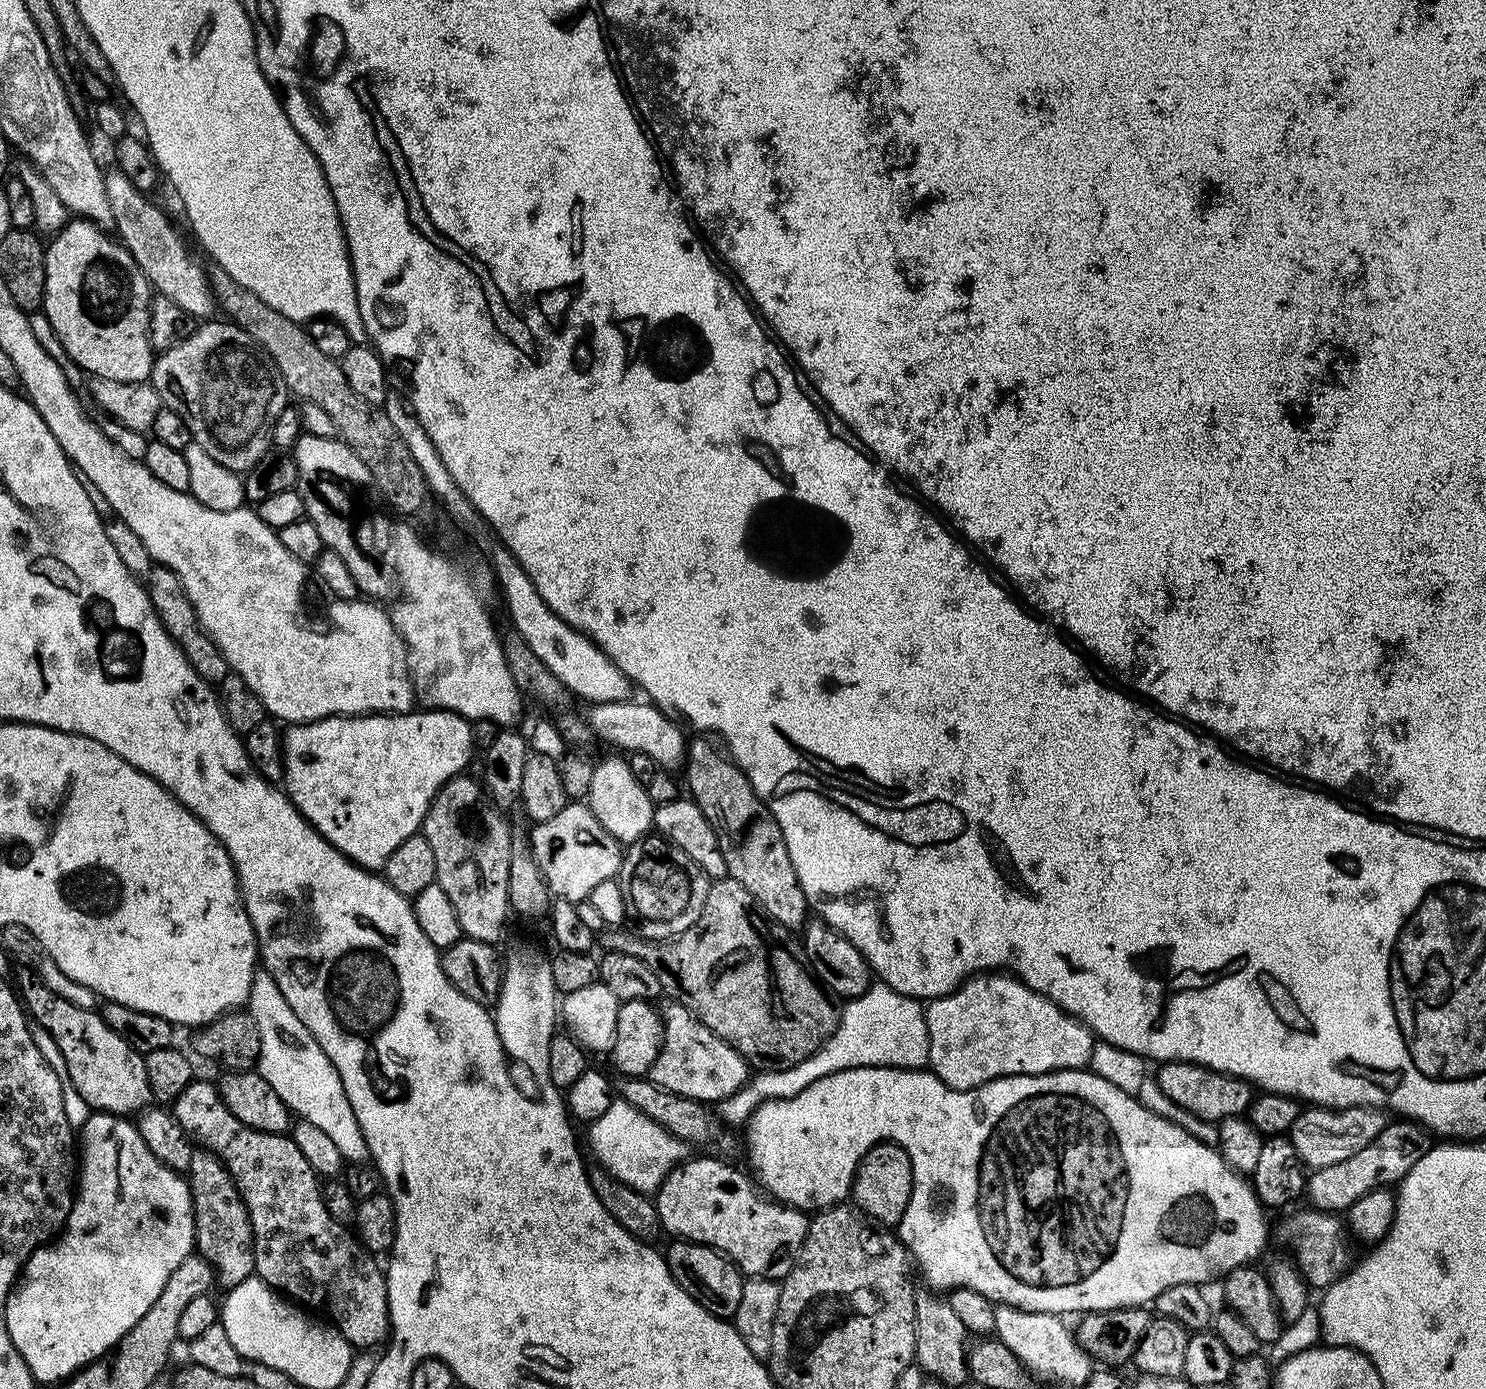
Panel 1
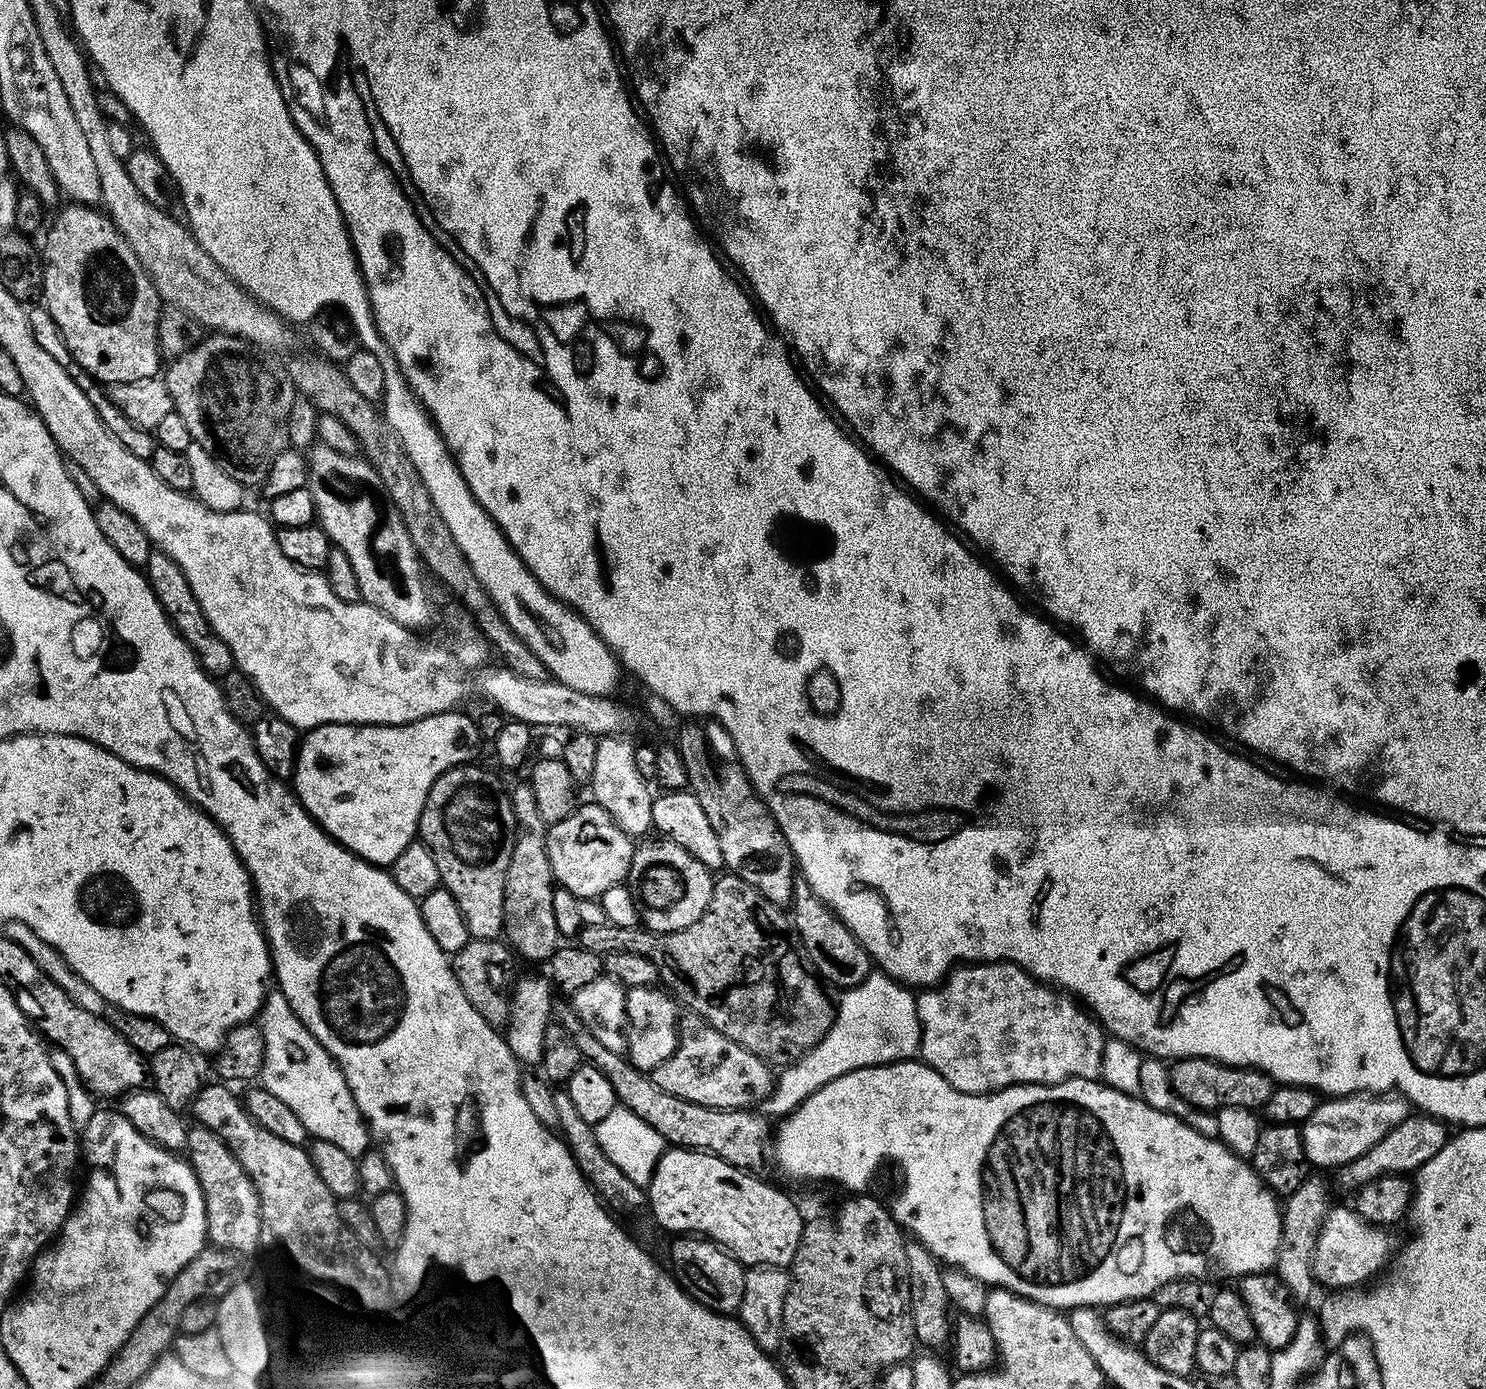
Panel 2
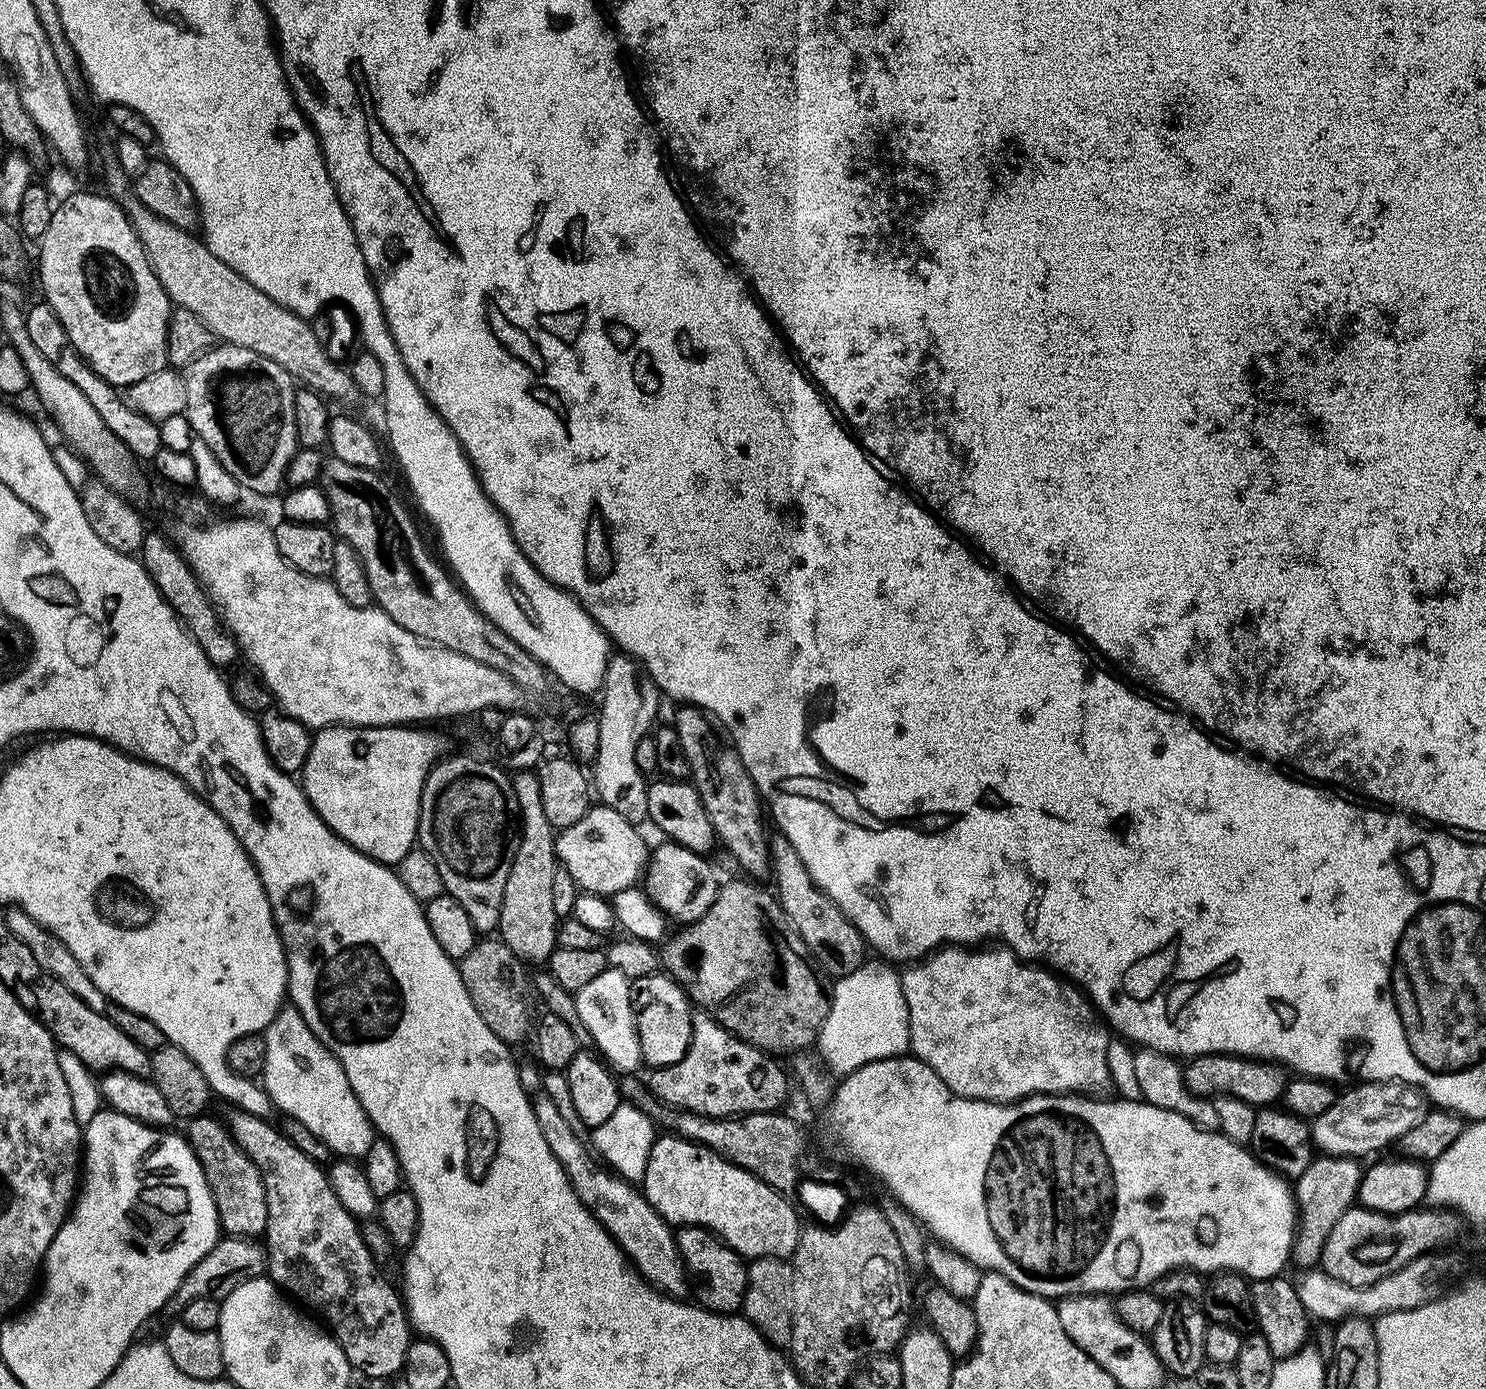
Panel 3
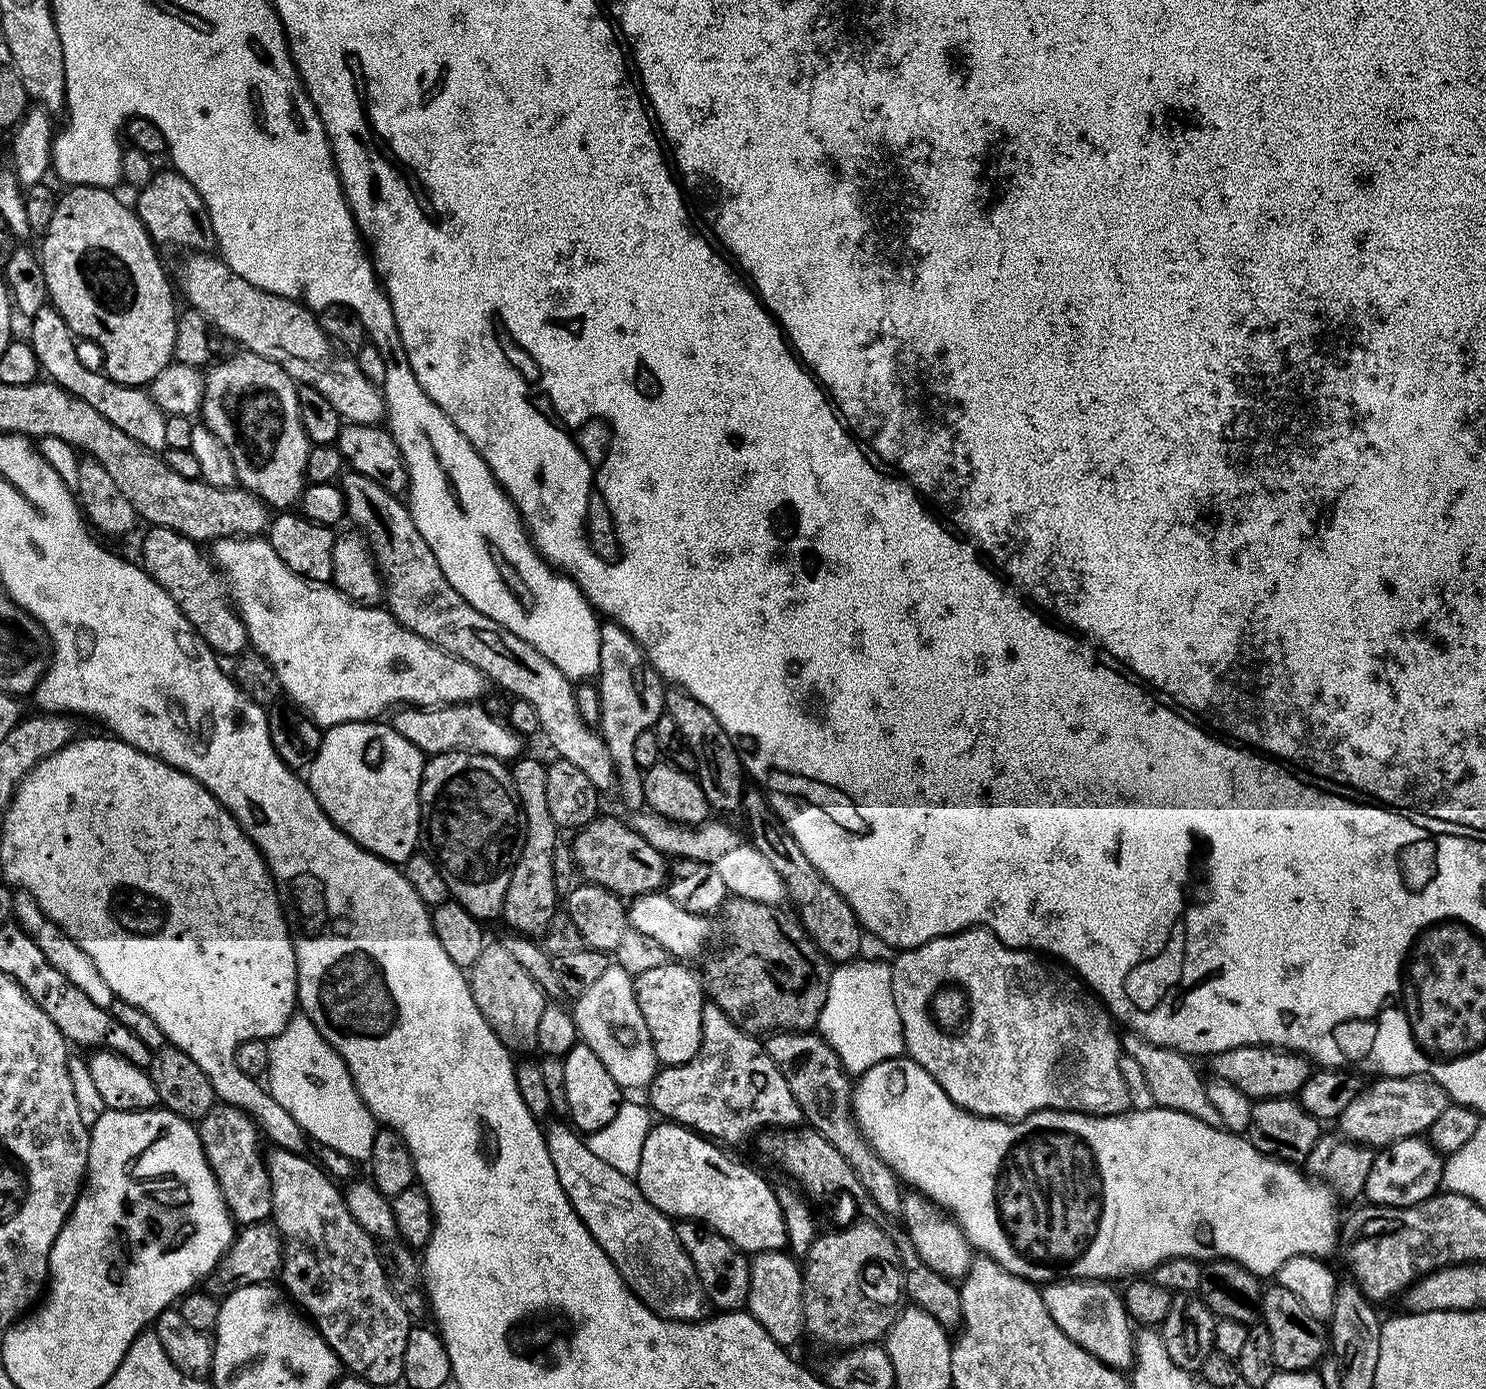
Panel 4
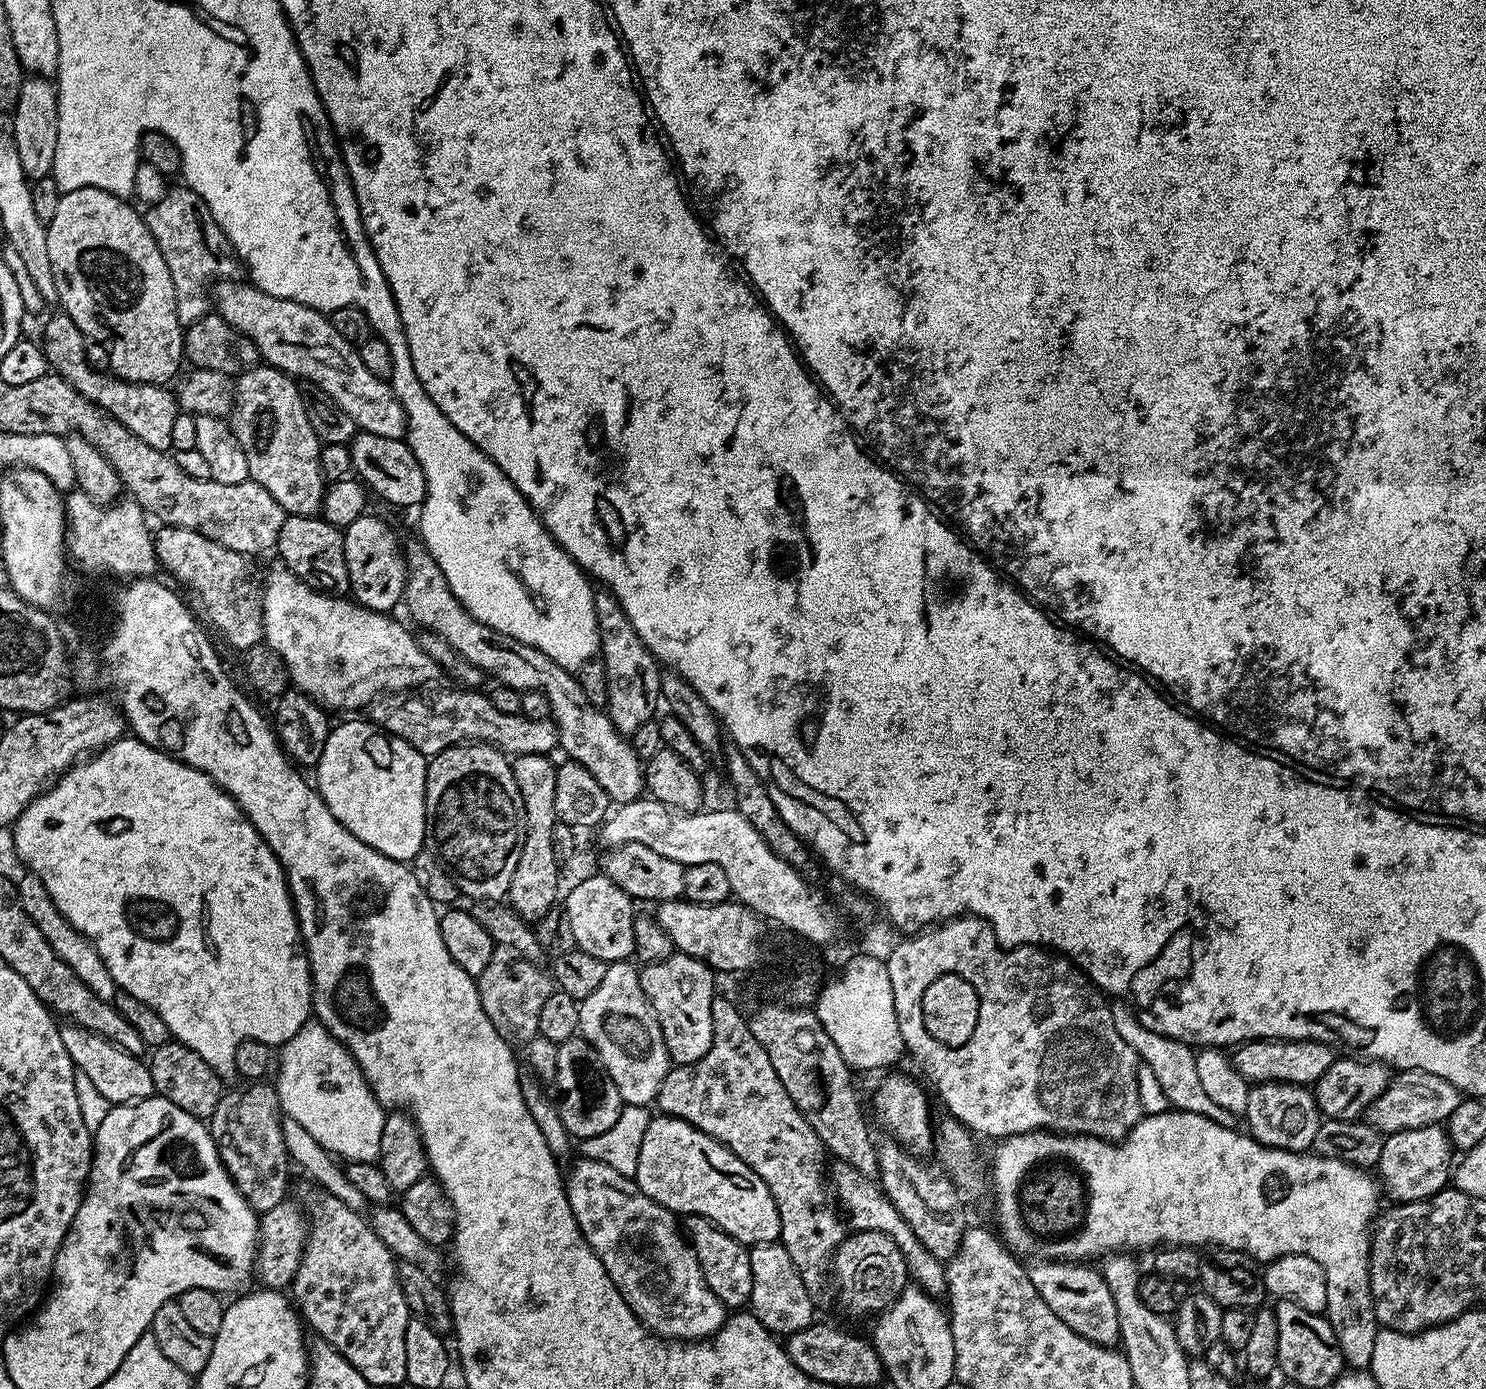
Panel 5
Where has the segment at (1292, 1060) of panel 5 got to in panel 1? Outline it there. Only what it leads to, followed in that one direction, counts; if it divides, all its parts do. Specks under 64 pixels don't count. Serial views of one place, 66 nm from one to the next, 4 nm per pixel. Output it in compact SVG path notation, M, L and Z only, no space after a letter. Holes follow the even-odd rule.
M1169 1060L1157 1068L1160 1069L1157 1072L1155 1069L1154 1079L1158 1086L1162 1086L1163 1093L1174 1102L1178 1102L1178 1106L1190 1110L1190 1114L1195 1114L1197 1118L1211 1124L1219 1125L1221 1120L1231 1116L1244 1116L1252 1104L1253 1085L1247 1080L1241 1080L1239 1076L1228 1076L1224 1072L1201 1064L1191 1064L1185 1060Z

